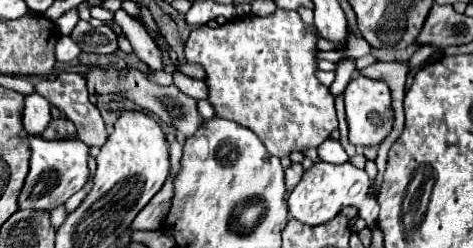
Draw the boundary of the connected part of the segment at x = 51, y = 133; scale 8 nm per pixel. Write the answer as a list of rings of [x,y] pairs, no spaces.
[[[61,118],[61,120],[53,120],[49,124],[49,128],[41,134],[43,140],[69,140],[69,138],[75,138],[75,128],[73,128],[73,122]]]

